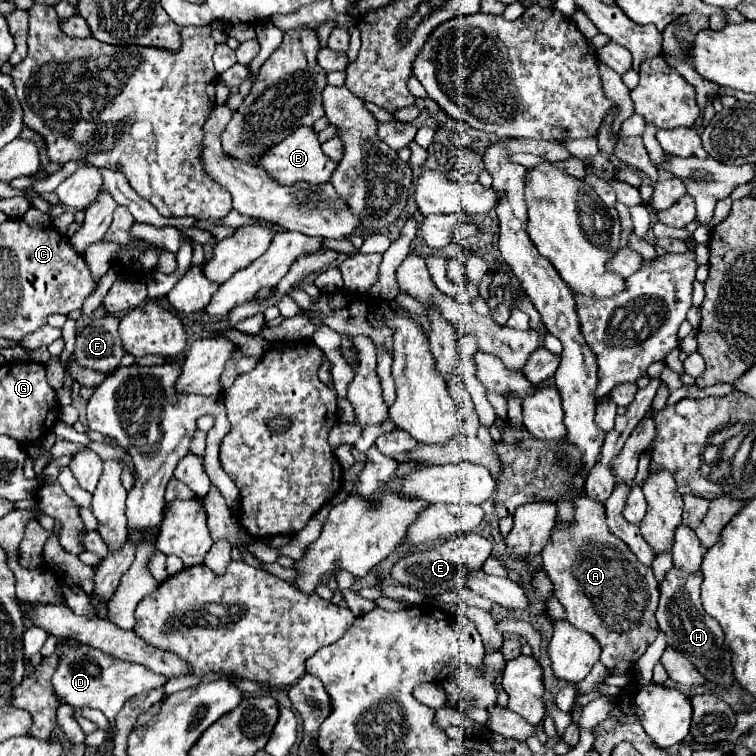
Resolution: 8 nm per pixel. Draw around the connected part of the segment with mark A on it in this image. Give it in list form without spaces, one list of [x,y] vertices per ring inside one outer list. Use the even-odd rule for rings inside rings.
[[[589,496],[577,500],[575,524],[569,530],[553,530],[551,540],[545,544],[543,552],[543,568],[547,570],[551,582],[555,584],[555,596],[567,610],[567,620],[579,630],[589,632],[601,644],[601,662],[605,668],[613,670],[621,660],[637,662],[639,656],[649,648],[649,644],[657,638],[657,622],[655,610],[659,602],[657,580],[651,568],[639,564],[637,556],[607,528],[605,506]]]

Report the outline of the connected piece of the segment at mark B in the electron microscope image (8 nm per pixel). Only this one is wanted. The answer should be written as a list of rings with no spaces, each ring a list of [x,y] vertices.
[[[297,128],[291,136],[287,136],[285,140],[281,140],[279,144],[271,146],[267,152],[263,152],[263,156],[259,156],[259,160],[255,160],[255,166],[261,166],[265,172],[271,172],[271,176],[275,176],[275,180],[279,180],[279,184],[295,184],[299,180],[305,180],[309,184],[323,184],[331,178],[333,170],[335,170],[335,162],[329,160],[323,150],[319,148],[319,140],[317,134],[313,132],[313,128]]]

